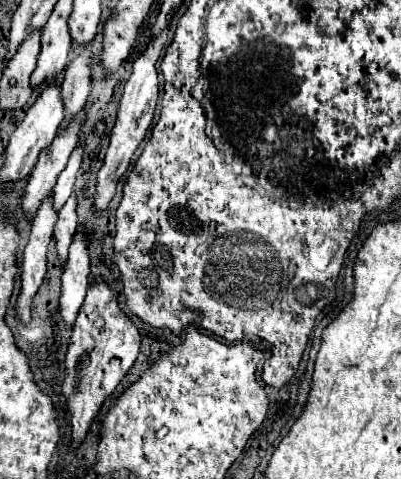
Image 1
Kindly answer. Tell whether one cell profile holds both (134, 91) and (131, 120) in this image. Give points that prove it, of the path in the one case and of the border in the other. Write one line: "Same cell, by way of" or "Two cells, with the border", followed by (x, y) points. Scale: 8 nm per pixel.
Same cell, by way of (131, 106)

